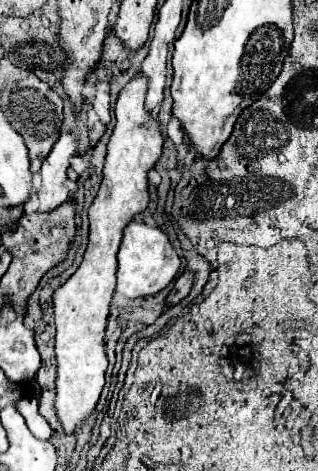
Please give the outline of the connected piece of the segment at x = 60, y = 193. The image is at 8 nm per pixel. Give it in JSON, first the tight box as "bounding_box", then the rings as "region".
{"bounding_box":[38,132,78,212],"region":[[[64,132],[50,154],[42,162],[40,170],[40,186],[38,186],[38,200],[40,212],[54,210],[56,206],[68,200],[66,170],[70,168],[70,158],[78,152],[78,138],[74,132]]]}

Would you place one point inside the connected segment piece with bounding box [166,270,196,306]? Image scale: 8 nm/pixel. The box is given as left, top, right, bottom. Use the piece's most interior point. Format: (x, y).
(184, 283)

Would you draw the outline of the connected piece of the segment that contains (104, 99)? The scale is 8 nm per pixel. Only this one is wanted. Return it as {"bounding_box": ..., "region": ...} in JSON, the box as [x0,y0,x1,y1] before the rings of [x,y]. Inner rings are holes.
{"bounding_box":[94,82,110,124],"region":[[[100,82],[96,84],[96,94],[94,94],[94,110],[100,118],[102,124],[108,124],[110,122],[110,90],[108,90],[108,84],[106,82]]]}

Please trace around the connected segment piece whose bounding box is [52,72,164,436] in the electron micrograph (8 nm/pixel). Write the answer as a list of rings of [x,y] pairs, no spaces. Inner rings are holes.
[[[136,74],[118,94],[116,126],[108,142],[104,164],[104,180],[88,210],[90,240],[80,268],[54,292],[54,322],[56,338],[54,352],[58,362],[54,410],[62,430],[70,436],[80,430],[84,420],[94,412],[100,392],[104,388],[104,372],[108,366],[104,350],[104,330],[110,300],[116,288],[116,252],[122,240],[124,226],[148,206],[148,178],[146,172],[162,156],[164,136],[154,112],[146,110],[148,78]]]

